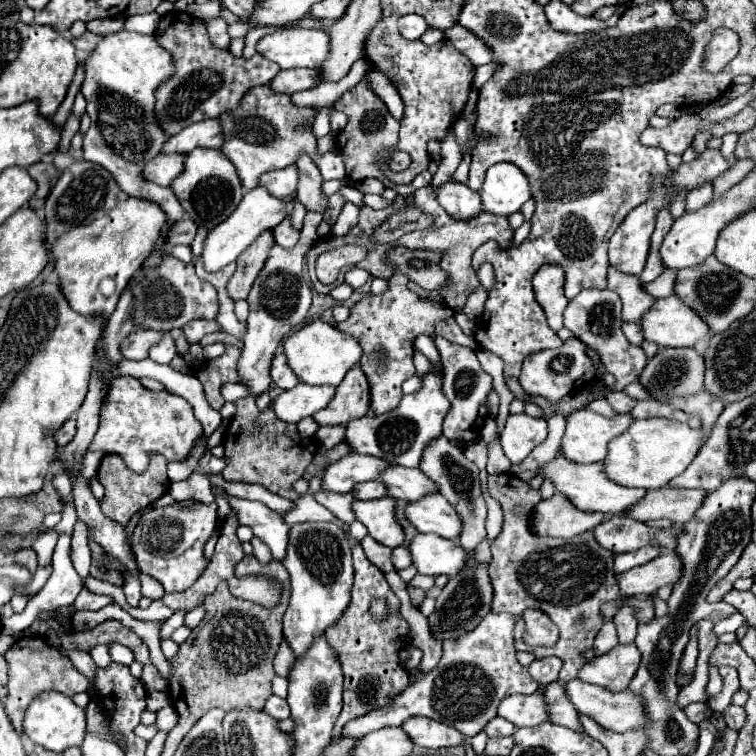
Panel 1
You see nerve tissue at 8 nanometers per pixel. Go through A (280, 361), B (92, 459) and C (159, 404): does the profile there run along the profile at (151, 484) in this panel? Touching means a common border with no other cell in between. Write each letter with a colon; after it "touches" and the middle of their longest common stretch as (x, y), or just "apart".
A: apart
B: touches (99, 464)
C: touches (146, 465)

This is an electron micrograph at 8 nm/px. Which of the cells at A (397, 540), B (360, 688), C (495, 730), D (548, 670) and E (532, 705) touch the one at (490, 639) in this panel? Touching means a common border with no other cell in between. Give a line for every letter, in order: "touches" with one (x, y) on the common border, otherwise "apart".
A: apart
B: touches (373, 710)
C: touches (488, 722)
D: touches (533, 678)
E: touches (513, 694)

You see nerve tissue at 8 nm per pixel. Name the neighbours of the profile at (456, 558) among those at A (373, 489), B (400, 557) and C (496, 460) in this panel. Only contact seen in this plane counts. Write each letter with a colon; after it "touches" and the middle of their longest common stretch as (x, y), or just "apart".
A: apart
B: touches (411, 555)
C: apart

